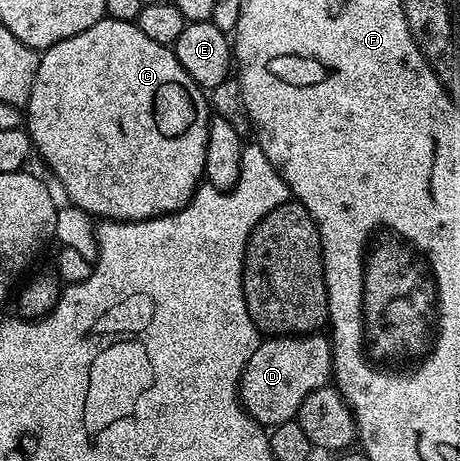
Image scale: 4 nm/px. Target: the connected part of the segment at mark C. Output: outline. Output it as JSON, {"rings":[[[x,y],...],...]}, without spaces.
{"rings":[[[106,16],[97,21],[87,31],[79,31],[79,35],[71,35],[40,54],[39,71],[35,75],[35,87],[31,91],[31,99],[27,106],[27,132],[32,148],[41,152],[49,169],[61,180],[65,193],[72,204],[77,205],[84,213],[97,219],[110,221],[145,221],[149,217],[172,215],[183,208],[202,184],[205,176],[205,156],[207,155],[207,139],[209,138],[209,122],[211,106],[206,90],[183,71],[179,59],[168,45],[155,43],[155,39],[147,39],[143,31],[139,31],[136,23],[116,21]]]}

